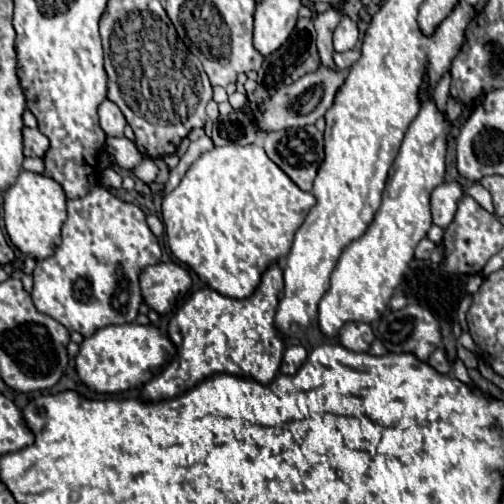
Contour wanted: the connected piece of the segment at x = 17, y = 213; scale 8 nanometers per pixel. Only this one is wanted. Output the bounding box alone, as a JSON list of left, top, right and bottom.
[4,170,66,260]

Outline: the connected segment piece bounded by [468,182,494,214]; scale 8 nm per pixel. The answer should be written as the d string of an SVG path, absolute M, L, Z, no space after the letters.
M476 182L474 186L470 186L470 188L468 188L468 194L470 194L470 196L472 196L472 198L474 198L474 200L476 200L476 202L478 202L478 204L484 208L484 210L488 210L490 214L494 212L490 192L488 192L488 190L486 190L482 184L478 184L478 182Z

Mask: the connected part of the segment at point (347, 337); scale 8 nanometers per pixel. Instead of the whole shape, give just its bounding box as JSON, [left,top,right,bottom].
[340,322,374,352]

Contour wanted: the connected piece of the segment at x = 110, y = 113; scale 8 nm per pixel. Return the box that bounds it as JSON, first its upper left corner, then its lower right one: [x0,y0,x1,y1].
[98,100,126,136]

